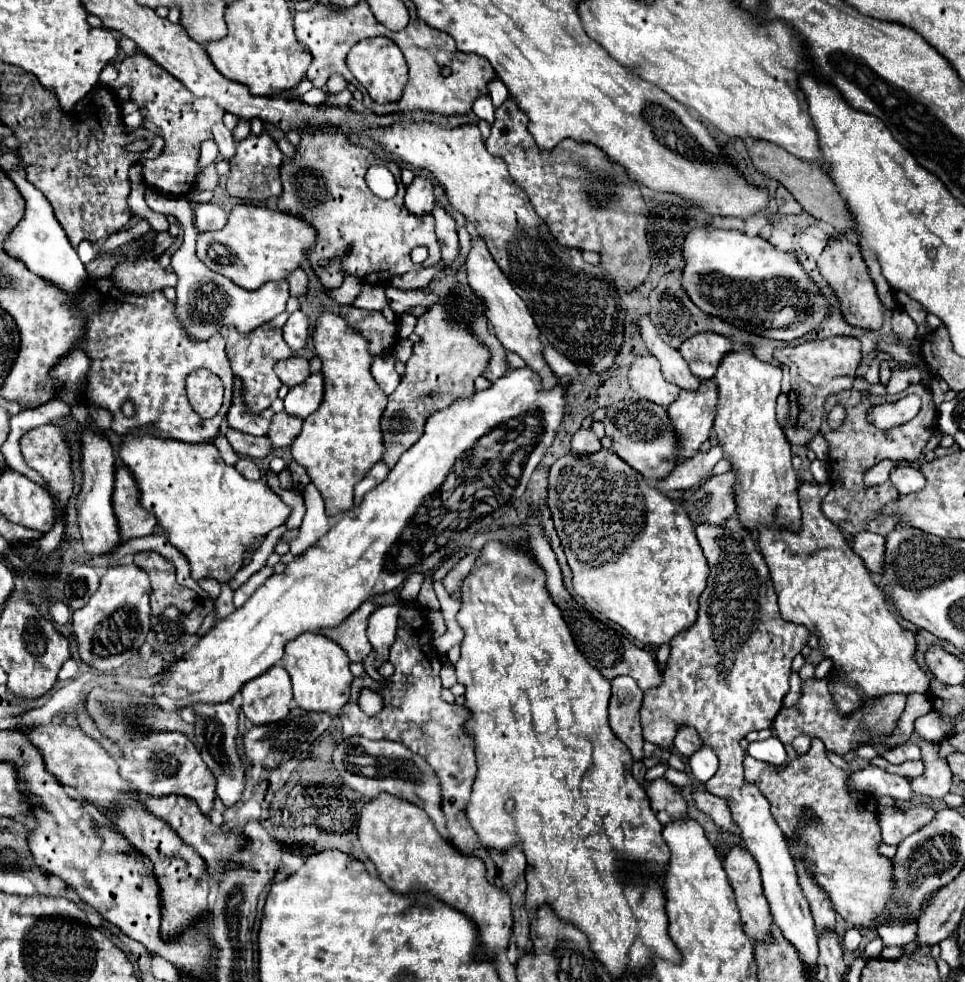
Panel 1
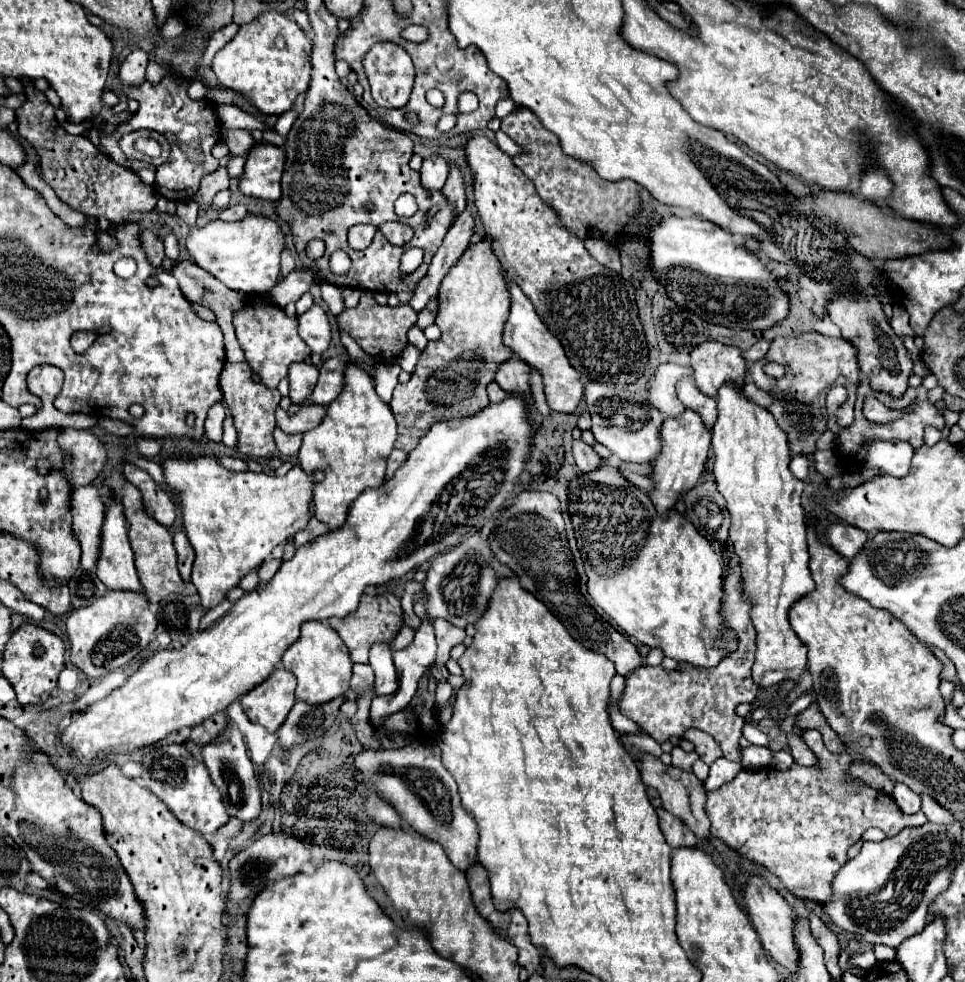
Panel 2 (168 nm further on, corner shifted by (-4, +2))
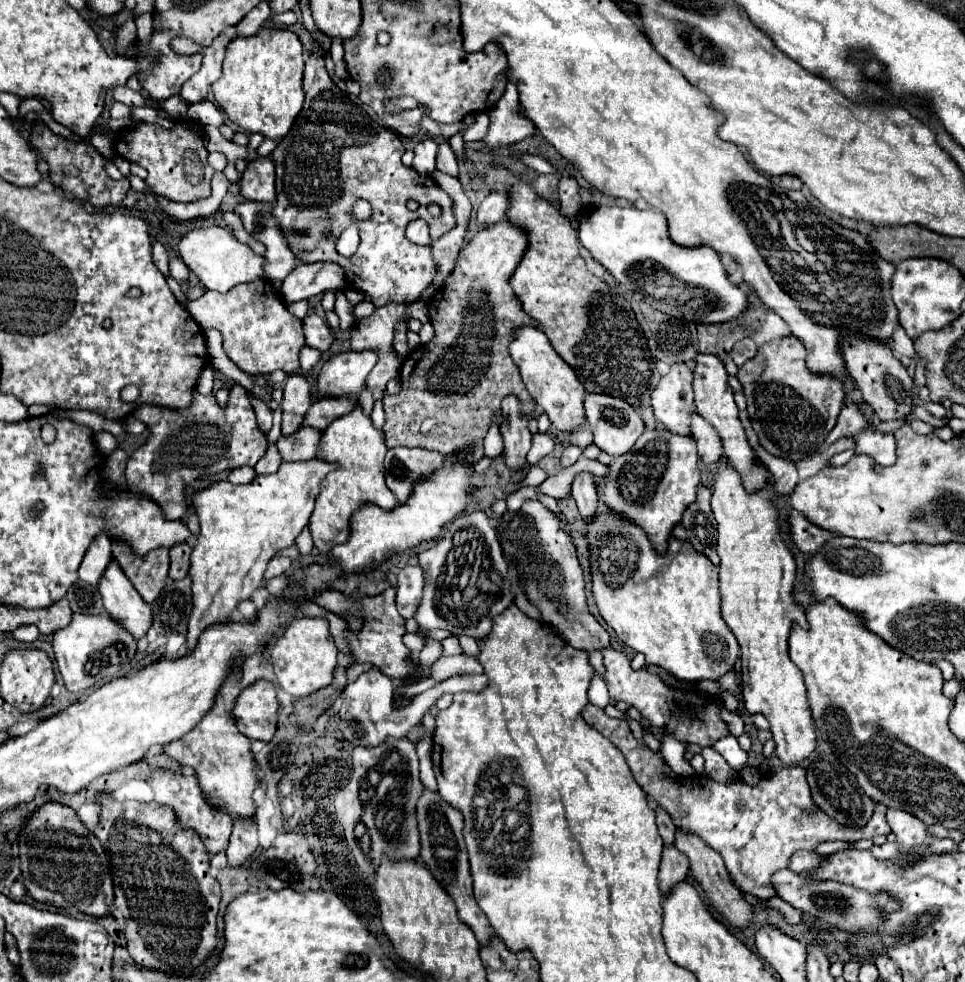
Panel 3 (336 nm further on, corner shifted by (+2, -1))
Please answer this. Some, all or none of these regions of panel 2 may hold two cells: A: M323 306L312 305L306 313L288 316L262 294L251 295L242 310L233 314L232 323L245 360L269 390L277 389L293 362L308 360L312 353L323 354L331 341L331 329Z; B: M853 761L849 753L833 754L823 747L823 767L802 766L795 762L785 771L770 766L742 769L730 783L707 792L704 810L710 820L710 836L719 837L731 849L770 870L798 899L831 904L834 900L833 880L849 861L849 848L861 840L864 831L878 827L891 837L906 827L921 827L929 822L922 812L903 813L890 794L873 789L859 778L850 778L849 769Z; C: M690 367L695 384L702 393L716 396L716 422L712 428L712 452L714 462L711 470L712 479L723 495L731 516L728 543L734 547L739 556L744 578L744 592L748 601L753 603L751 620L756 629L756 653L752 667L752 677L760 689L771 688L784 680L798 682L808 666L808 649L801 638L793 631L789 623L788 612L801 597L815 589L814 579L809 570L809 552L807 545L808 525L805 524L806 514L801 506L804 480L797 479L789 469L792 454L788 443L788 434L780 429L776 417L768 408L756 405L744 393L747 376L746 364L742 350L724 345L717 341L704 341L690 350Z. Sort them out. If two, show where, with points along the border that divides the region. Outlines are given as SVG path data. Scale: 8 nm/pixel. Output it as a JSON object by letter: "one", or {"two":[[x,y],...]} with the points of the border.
{"A":{"two":[[296,316],[298,336],[312,352]]},"B":"one","C":{"two":[[742,385],[738,385],[733,381],[725,382],[716,391],[716,396]]}}

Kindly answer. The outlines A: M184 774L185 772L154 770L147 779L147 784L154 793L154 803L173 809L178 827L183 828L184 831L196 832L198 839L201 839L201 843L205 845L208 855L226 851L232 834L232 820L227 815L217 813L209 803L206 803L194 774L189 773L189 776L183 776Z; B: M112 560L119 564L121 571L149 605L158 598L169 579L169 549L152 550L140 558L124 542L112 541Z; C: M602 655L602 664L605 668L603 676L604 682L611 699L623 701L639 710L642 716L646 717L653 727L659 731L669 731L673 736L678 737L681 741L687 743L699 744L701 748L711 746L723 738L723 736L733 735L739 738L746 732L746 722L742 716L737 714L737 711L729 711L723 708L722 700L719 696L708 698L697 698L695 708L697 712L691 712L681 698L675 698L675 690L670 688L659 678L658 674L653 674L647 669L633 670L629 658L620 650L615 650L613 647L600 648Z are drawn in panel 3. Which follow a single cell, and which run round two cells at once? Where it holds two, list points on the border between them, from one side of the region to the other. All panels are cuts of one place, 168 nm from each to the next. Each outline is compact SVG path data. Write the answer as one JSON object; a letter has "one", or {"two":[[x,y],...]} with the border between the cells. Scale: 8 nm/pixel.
{"A":"one","B":"one","C":{"two":[[722,707],[719,711],[719,716],[730,734]]}}

